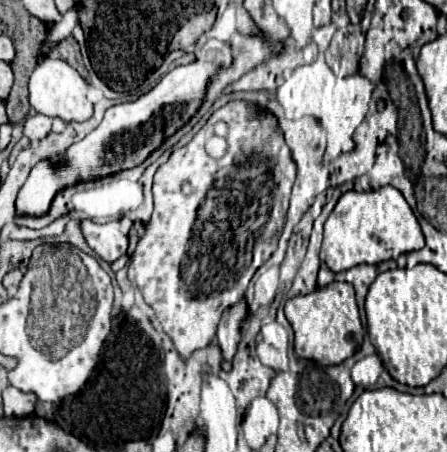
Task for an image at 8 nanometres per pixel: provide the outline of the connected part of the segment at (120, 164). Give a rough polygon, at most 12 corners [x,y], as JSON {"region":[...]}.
{"region":[[210,40],[186,78],[162,76],[100,126],[40,160],[16,198],[18,216],[44,216],[54,196],[142,164],[202,106],[230,46]]}

